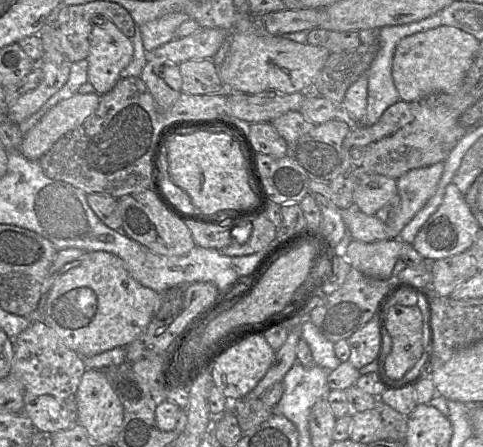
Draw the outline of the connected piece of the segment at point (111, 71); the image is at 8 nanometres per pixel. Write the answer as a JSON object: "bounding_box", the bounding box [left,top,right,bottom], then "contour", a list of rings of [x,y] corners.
{"bounding_box":[88,16,133,95],"contour":[[[106,16],[93,18],[90,35],[88,82],[99,95],[111,91],[120,79],[121,72],[133,59],[132,39],[126,37]]]}

